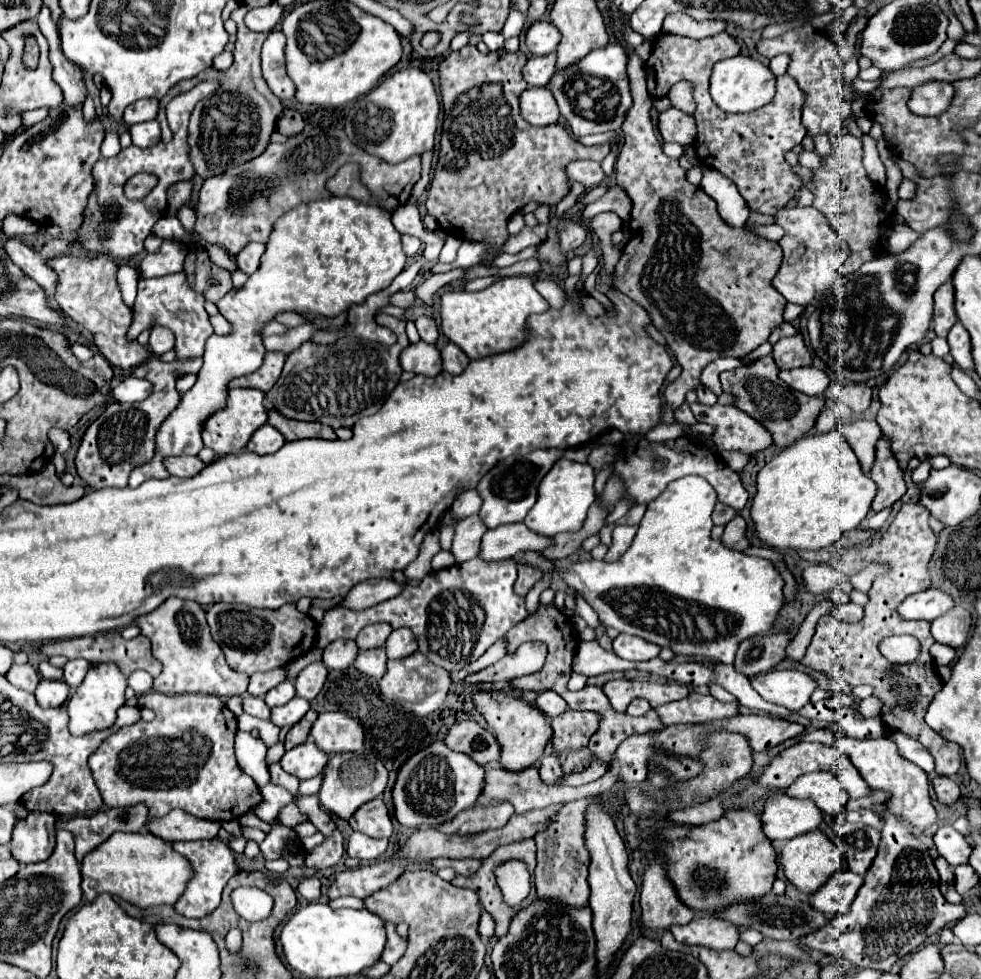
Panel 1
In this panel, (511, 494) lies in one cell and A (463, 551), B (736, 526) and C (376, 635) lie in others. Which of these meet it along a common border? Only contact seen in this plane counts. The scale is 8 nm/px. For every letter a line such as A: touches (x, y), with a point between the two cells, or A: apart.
A: touches (482, 521)
B: apart
C: apart

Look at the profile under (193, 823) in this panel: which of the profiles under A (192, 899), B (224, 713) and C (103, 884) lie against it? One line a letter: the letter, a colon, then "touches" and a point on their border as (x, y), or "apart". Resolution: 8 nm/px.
A: touches (193, 839)
B: touches (185, 812)
C: touches (156, 835)

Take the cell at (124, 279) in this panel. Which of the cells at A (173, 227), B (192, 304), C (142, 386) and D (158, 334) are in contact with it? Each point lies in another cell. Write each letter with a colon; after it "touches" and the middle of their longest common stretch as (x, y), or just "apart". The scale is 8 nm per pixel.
A: apart
B: touches (136, 291)
C: apart
D: apart

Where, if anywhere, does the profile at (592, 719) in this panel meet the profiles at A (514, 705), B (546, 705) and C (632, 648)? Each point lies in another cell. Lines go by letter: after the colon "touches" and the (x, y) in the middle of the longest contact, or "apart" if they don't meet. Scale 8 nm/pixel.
A: touches (550, 728)
B: touches (558, 714)
C: apart

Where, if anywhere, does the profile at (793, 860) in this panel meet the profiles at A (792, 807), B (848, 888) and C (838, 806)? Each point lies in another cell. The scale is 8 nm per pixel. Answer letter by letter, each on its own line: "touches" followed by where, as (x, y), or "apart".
A: touches (798, 834)
B: touches (824, 882)
C: apart

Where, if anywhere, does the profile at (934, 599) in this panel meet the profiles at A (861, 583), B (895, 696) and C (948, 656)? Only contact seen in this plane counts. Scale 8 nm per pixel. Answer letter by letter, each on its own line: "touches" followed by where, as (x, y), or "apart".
A: apart
B: touches (904, 600)
C: apart

